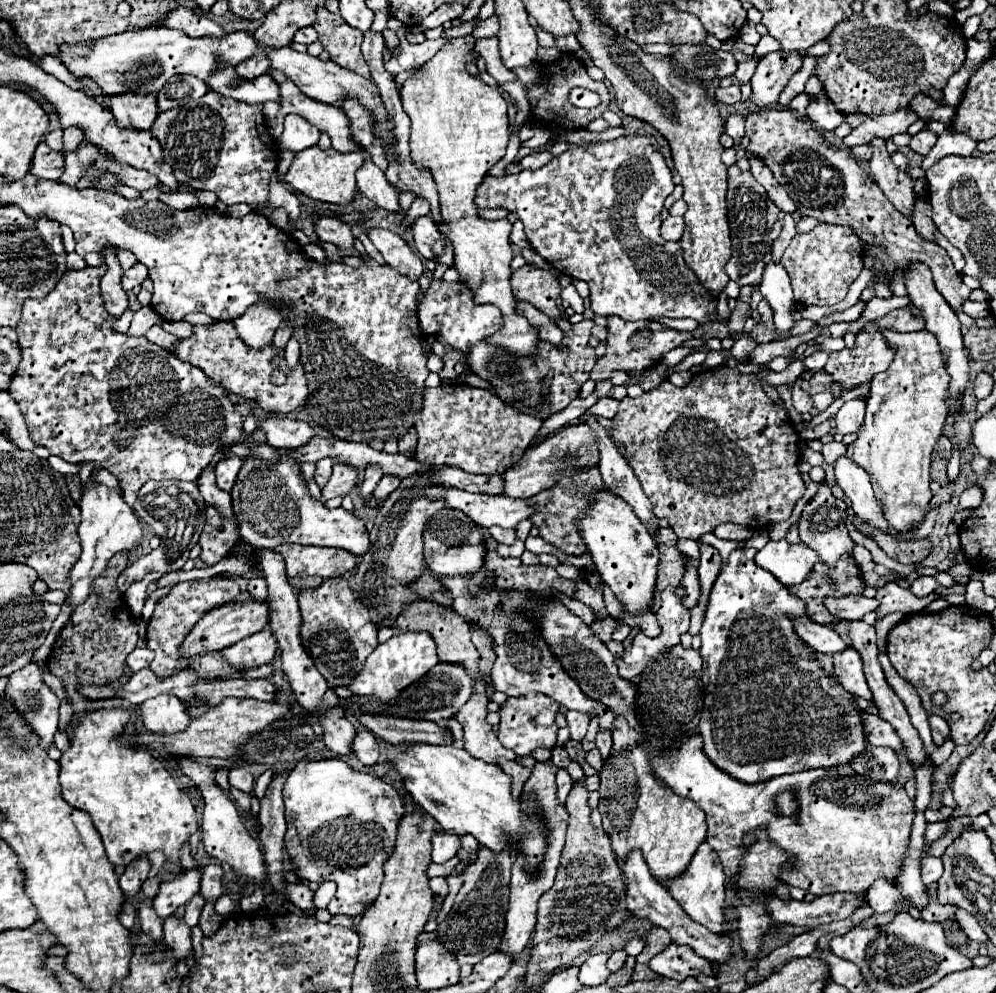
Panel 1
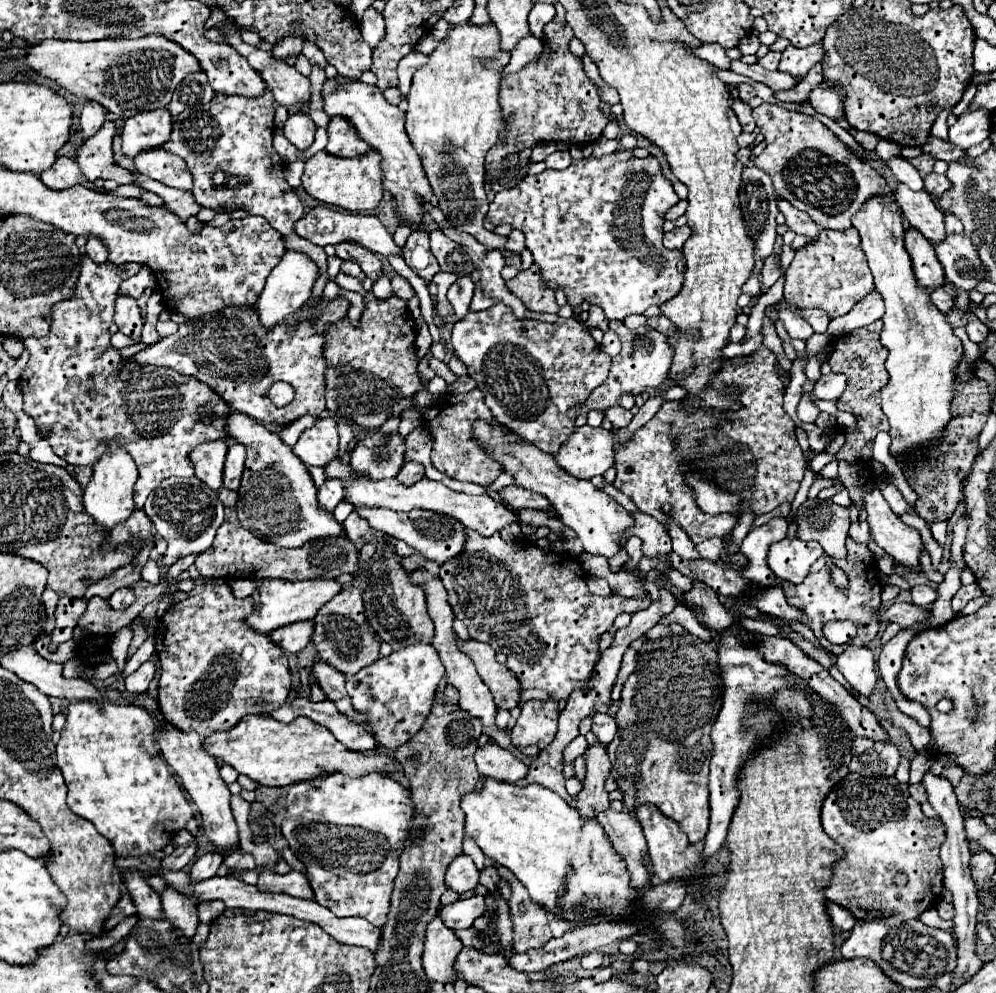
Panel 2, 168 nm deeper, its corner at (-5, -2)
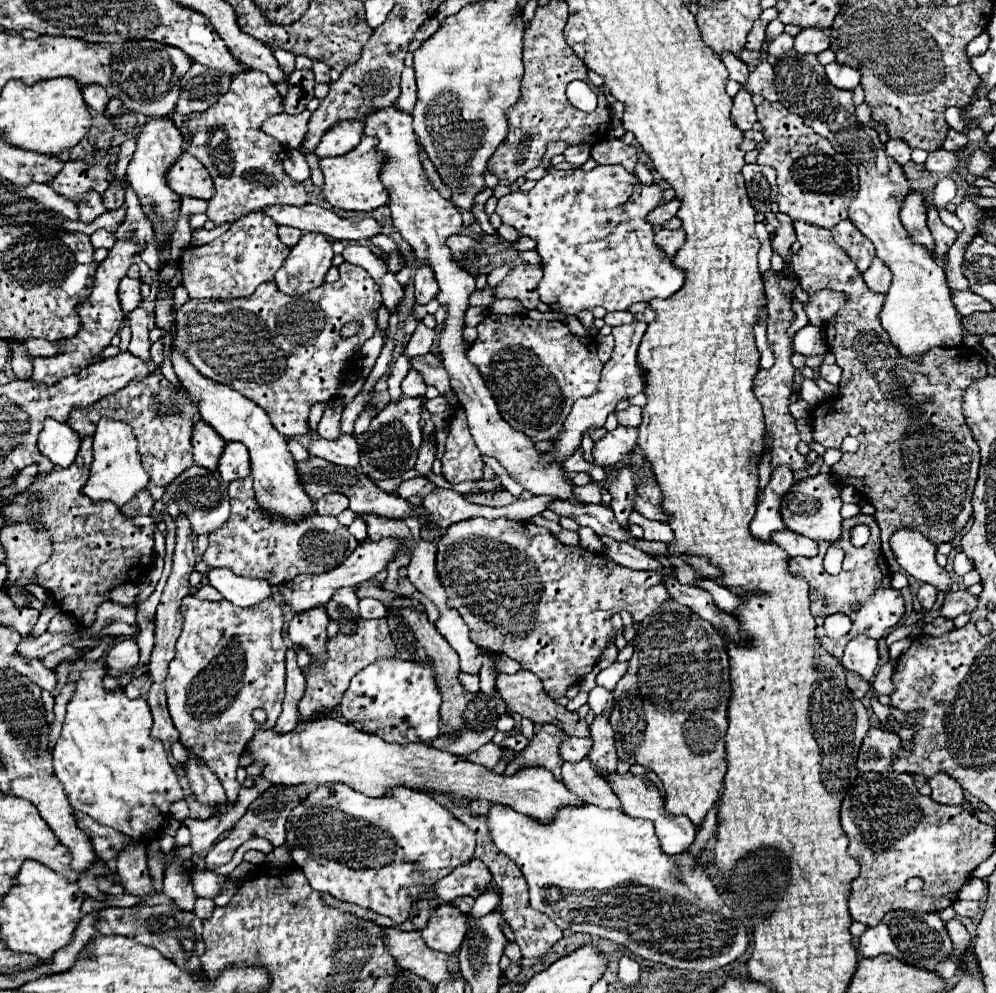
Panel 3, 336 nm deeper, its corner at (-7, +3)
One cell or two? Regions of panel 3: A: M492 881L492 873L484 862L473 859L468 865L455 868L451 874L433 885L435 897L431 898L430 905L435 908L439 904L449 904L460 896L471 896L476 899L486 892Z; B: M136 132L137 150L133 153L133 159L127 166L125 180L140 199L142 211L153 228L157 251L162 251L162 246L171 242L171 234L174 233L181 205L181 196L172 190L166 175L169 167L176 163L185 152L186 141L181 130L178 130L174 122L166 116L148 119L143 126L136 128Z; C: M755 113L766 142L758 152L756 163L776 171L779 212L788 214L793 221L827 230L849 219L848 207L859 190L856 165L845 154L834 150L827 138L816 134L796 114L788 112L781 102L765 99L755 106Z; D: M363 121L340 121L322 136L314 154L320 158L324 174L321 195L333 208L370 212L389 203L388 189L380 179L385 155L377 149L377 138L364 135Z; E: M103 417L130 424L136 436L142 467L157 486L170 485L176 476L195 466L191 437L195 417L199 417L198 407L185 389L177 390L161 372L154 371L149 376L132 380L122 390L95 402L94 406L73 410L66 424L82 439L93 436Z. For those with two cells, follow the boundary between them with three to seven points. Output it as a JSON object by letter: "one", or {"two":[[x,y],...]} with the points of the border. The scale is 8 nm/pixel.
{"A":"one","B":"one","C":"one","D":{"two":[[363,134],[354,148],[341,155],[327,156],[320,159]]},"E":"one"}

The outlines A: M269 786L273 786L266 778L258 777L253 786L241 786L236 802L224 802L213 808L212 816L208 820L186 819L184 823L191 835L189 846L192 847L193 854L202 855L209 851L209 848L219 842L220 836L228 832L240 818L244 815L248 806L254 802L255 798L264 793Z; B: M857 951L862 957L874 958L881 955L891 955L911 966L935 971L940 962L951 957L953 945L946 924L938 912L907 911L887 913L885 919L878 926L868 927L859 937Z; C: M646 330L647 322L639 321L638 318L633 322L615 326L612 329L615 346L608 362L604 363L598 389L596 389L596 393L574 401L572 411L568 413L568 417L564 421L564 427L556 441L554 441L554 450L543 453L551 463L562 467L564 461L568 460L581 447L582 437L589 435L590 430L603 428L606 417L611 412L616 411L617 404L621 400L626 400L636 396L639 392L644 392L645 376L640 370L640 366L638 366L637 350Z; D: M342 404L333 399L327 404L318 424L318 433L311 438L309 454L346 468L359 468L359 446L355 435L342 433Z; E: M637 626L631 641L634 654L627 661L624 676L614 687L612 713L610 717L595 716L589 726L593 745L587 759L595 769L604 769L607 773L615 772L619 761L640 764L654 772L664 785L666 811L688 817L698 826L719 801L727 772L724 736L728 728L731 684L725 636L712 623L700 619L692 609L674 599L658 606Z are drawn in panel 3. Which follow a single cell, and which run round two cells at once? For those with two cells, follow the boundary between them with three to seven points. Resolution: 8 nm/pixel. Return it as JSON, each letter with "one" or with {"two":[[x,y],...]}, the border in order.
{"A":"one","B":"one","C":"one","D":{"two":[[317,435],[331,440],[342,435]]},"E":{"two":[[609,717],[608,721],[614,732],[614,747],[619,760]]}}

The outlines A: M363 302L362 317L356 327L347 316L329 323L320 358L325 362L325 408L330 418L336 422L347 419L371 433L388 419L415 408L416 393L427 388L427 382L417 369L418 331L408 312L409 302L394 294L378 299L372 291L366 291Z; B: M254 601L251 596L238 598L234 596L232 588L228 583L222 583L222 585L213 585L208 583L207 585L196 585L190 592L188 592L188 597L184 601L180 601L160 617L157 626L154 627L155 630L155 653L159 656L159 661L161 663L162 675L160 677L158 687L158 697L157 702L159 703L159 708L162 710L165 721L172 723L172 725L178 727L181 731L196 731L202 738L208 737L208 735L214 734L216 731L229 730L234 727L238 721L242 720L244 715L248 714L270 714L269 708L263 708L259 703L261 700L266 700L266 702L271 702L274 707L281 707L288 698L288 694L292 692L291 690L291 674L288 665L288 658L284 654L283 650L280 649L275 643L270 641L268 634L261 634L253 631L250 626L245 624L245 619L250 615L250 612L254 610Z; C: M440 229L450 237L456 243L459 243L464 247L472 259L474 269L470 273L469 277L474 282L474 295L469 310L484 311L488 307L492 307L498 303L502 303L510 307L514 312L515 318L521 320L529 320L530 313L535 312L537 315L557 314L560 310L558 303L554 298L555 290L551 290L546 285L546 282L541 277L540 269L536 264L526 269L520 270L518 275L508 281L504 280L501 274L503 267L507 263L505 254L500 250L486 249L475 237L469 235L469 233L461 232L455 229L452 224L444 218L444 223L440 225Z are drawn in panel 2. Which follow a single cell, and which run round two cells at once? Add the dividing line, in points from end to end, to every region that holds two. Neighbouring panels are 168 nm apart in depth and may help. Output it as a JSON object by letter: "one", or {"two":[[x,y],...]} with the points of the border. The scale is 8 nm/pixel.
{"A":"one","B":"one","C":{"two":[[506,281],[505,285],[521,300],[530,312]]}}

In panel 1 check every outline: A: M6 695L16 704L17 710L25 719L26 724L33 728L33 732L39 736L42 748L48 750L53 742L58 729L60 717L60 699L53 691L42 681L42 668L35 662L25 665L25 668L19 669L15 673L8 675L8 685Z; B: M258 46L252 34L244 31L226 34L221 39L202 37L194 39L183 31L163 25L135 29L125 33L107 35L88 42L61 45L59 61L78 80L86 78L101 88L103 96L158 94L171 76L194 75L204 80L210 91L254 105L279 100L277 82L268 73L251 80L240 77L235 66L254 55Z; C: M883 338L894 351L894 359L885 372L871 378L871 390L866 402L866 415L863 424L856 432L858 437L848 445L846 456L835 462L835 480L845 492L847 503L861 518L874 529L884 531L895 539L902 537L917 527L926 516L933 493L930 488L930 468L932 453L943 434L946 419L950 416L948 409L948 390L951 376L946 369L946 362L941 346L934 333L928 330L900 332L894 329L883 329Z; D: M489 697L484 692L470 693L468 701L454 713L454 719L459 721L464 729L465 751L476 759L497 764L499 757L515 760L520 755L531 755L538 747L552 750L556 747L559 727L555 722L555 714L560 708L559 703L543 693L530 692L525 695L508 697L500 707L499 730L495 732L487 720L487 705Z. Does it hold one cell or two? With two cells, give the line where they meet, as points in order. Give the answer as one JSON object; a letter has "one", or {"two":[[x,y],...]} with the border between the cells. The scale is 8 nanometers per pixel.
{"A":"one","B":{"two":[[234,66],[232,64],[225,64],[213,70],[203,79]]},"C":{"two":[[846,455],[869,475],[874,488],[874,497],[880,505],[884,518],[902,536]]},"D":{"two":[[497,732],[498,740],[517,756]]}}

